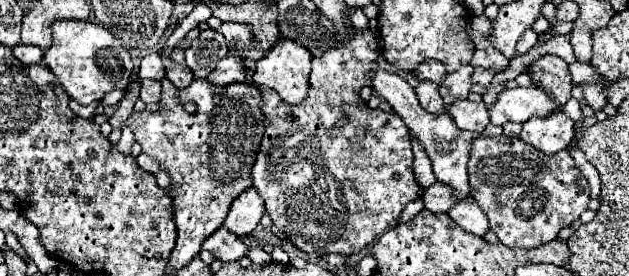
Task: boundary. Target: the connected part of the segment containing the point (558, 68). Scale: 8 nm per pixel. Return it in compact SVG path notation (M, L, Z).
M544 55L538 61L530 63L524 73L530 73L532 83L538 89L550 91L550 97L562 107L570 99L572 79L568 73L568 63L556 55Z

